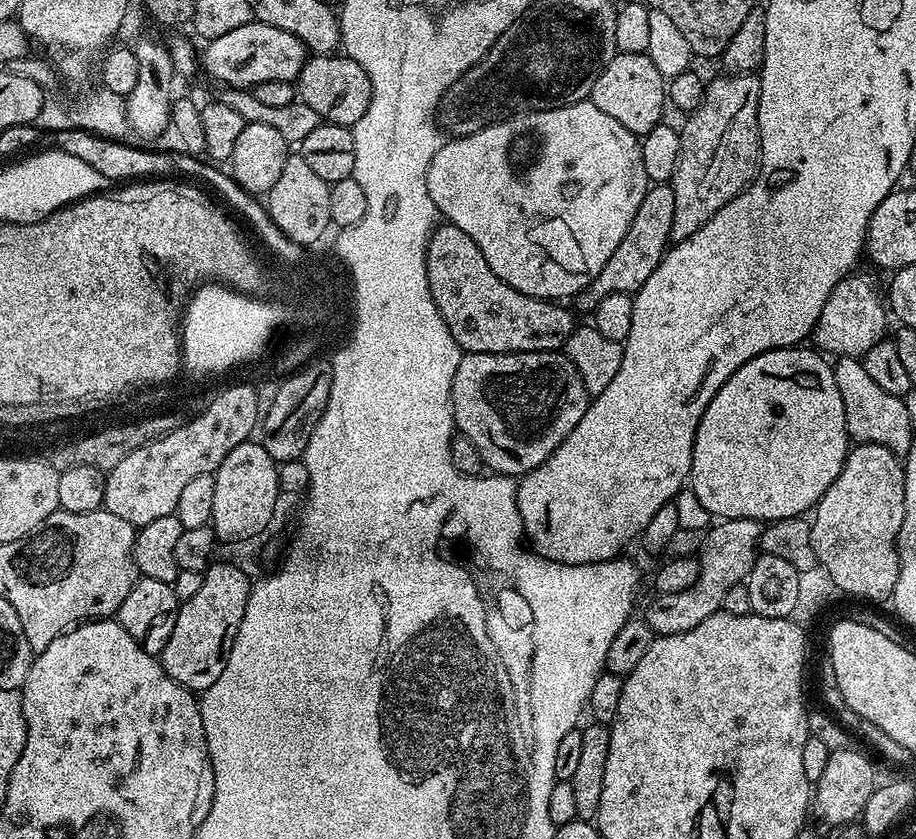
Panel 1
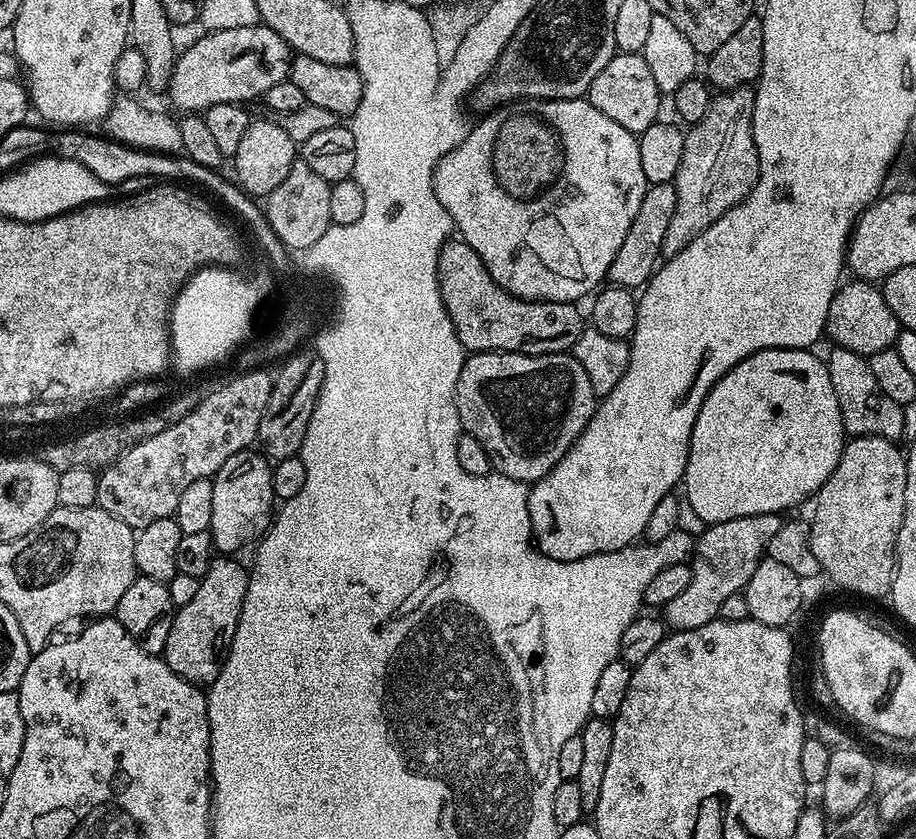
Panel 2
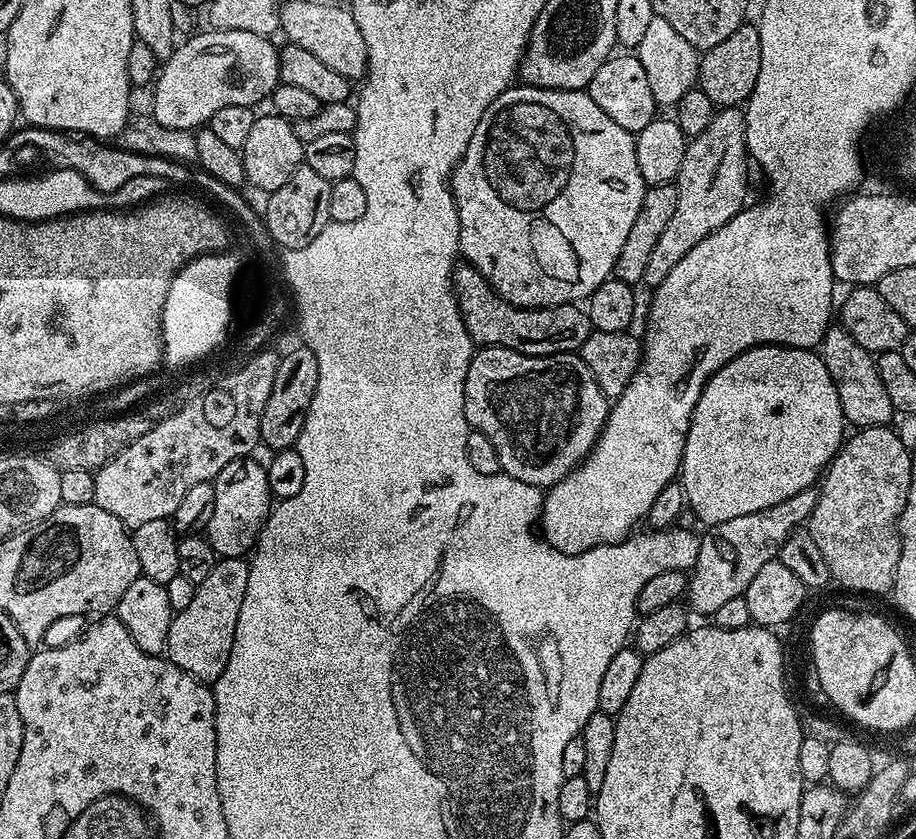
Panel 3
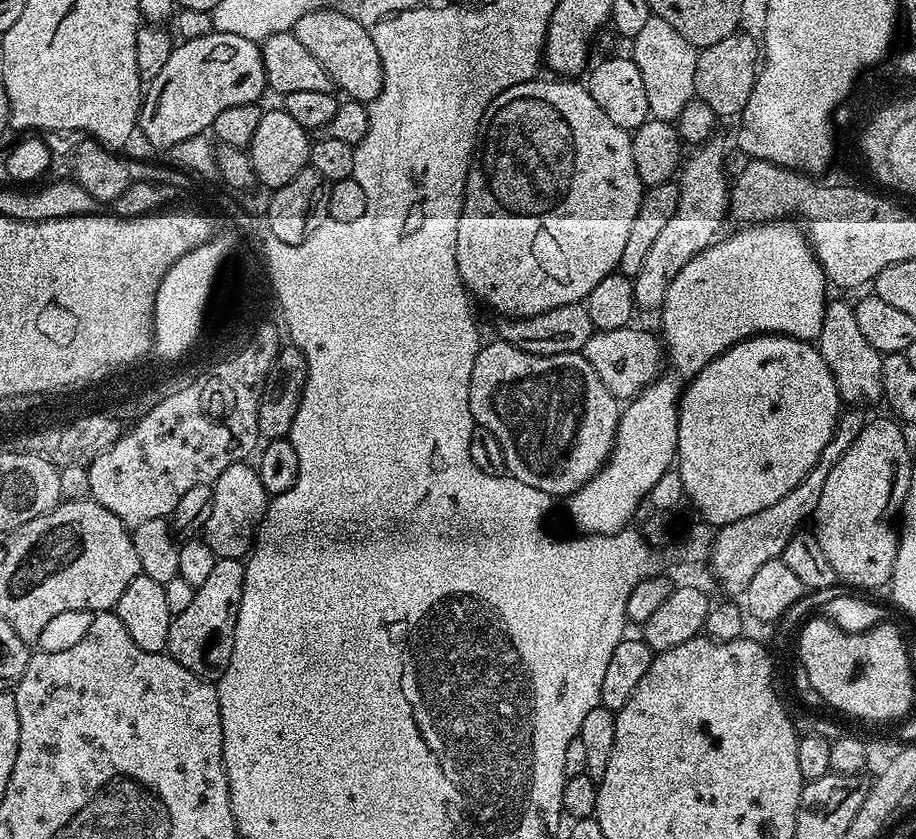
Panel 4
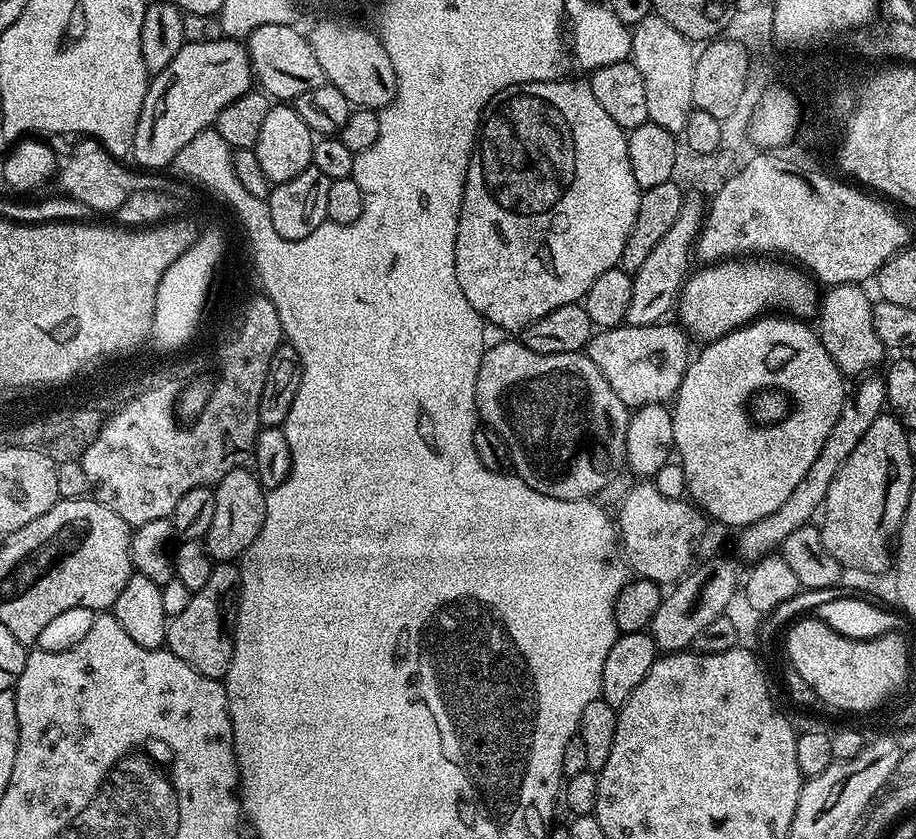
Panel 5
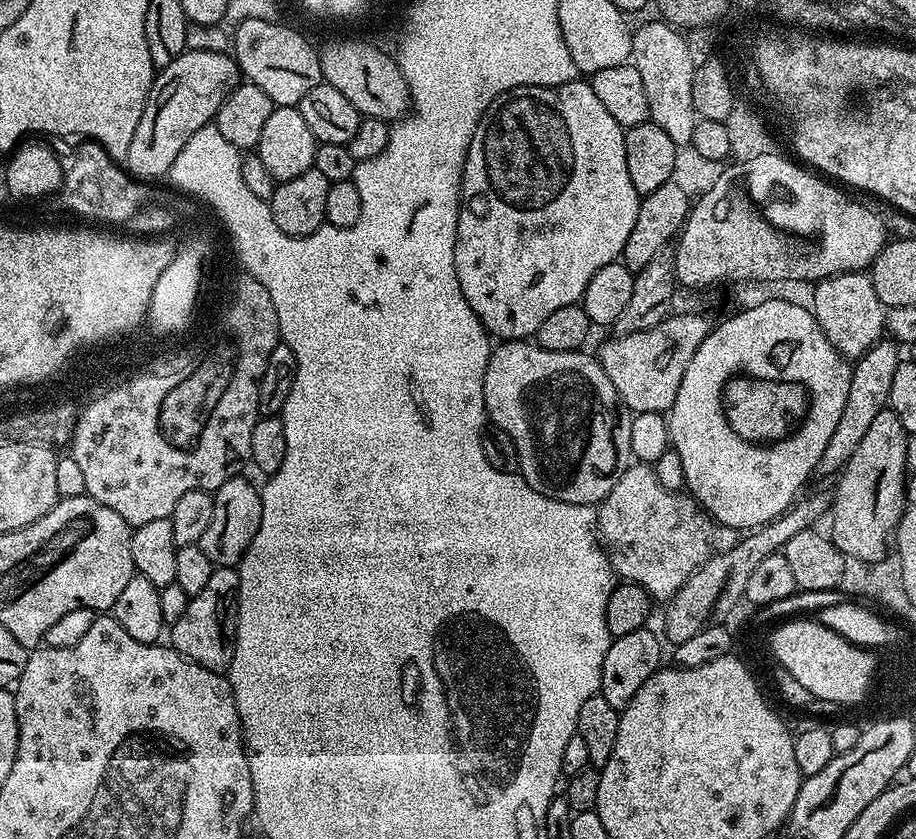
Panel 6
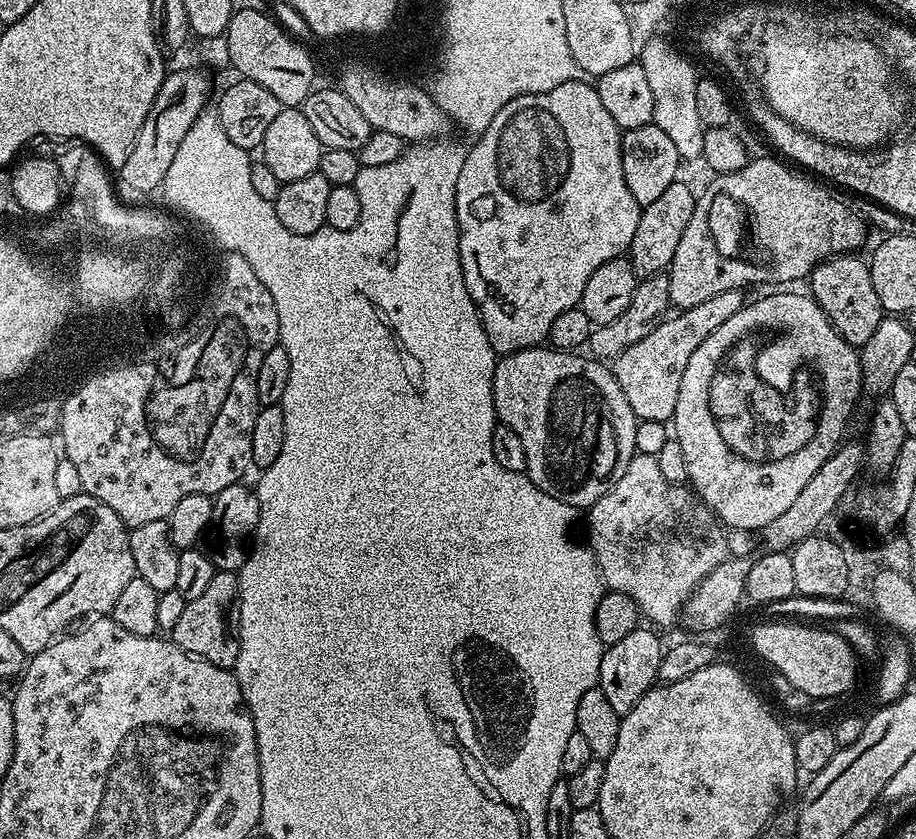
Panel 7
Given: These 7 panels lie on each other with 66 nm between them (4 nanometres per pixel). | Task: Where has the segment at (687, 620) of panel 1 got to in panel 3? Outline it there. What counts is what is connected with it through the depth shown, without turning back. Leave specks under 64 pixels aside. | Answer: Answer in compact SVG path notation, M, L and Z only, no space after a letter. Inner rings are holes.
M815 487L802 490L794 494L794 498L786 498L777 502L774 506L766 506L766 510L754 510L754 514L742 514L739 518L730 518L730 522L718 522L703 533L702 543L698 550L698 558L691 565L690 579L686 589L686 604L693 613L701 612L704 618L712 617L730 598L738 598L744 595L746 586L750 586L754 574L766 566L766 562L777 559L780 555L780 548L786 542L790 533L797 531L809 518L816 505Z

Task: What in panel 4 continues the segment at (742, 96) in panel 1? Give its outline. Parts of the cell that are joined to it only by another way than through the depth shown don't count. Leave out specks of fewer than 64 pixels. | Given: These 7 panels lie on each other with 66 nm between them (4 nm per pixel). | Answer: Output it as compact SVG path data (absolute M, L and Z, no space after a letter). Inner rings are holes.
M716 143L699 145L693 151L696 153L683 161L678 176L678 210L674 210L674 218L666 222L665 228L658 233L658 239L650 245L650 251L642 262L642 270L632 277L637 309L660 309L666 298L666 290L670 290L670 282L674 282L678 270L682 270L690 258L706 250L721 235L724 216L726 220L730 212L730 176L724 173L724 148Z

